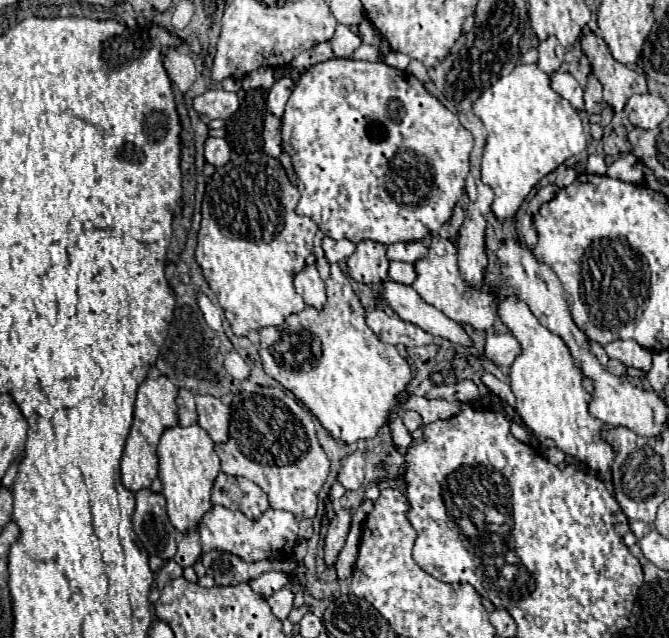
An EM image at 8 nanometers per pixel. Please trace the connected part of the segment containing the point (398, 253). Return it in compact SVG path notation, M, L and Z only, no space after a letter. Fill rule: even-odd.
M398 242L388 246L388 260L400 260L400 262L416 262L420 256L424 256L426 246L422 242Z

